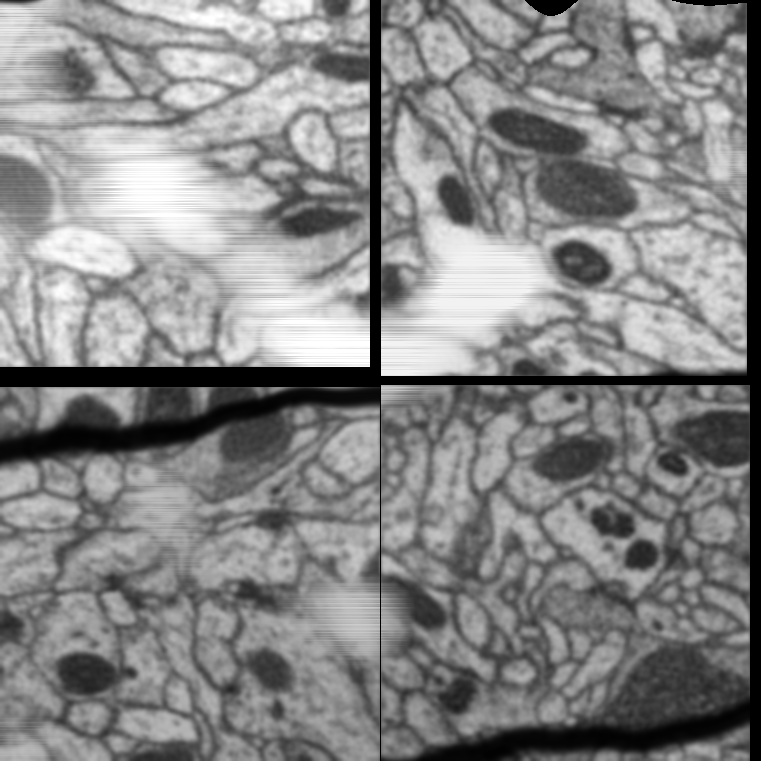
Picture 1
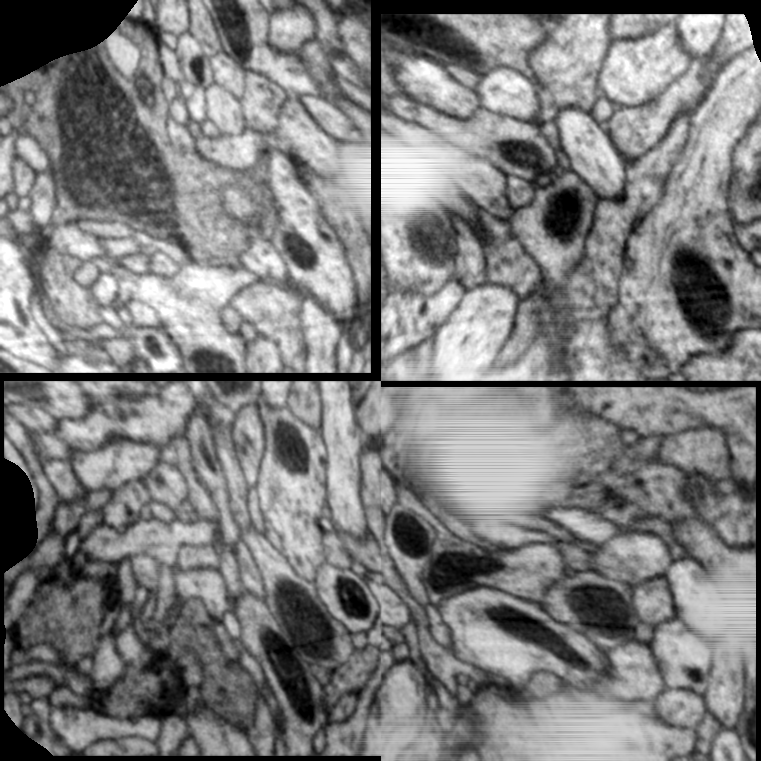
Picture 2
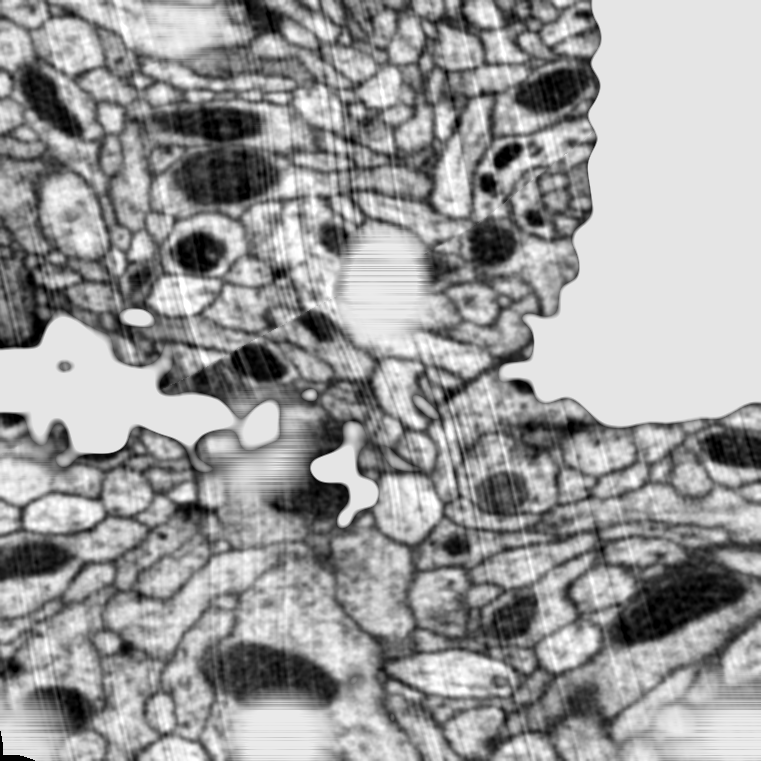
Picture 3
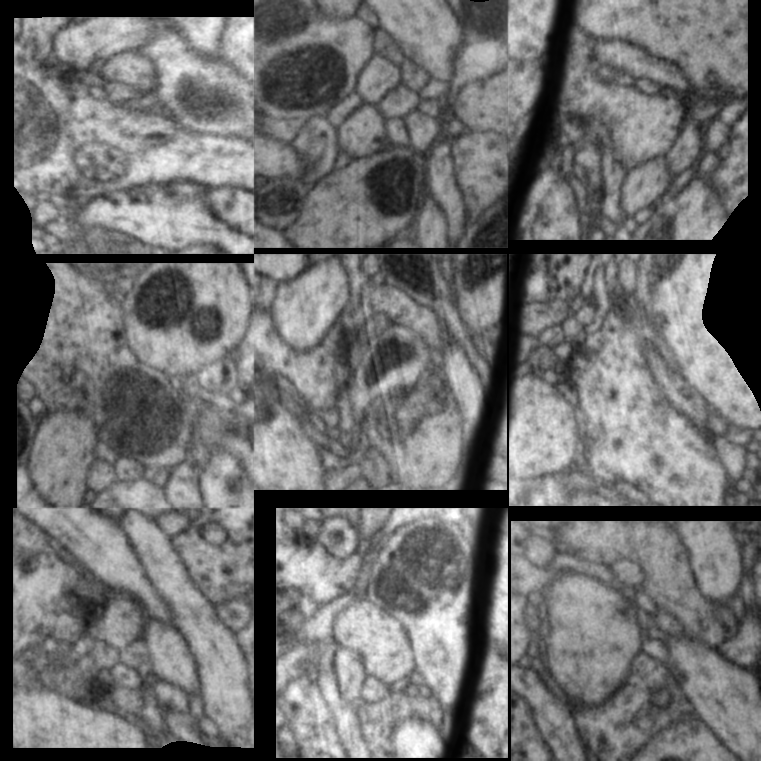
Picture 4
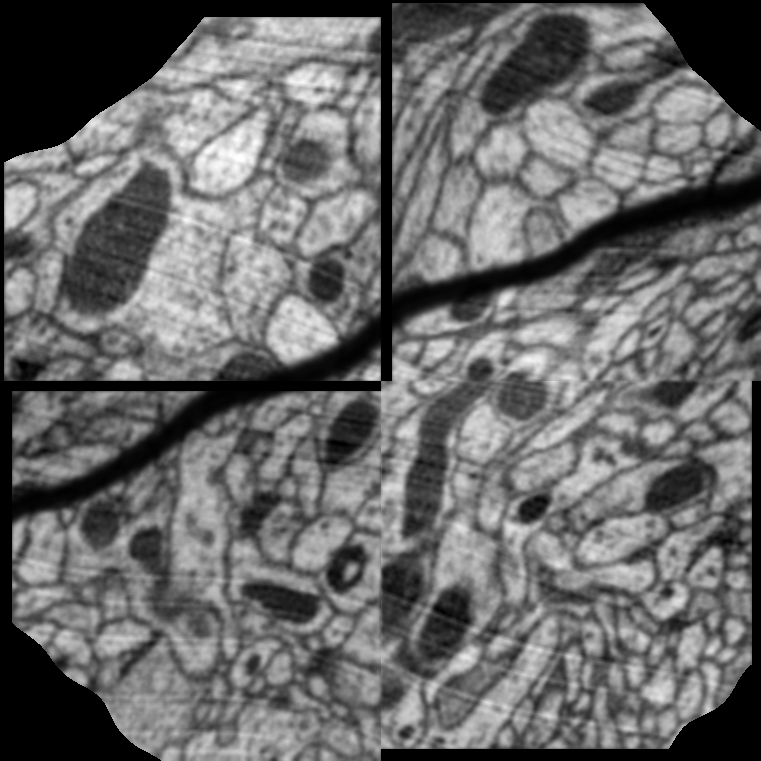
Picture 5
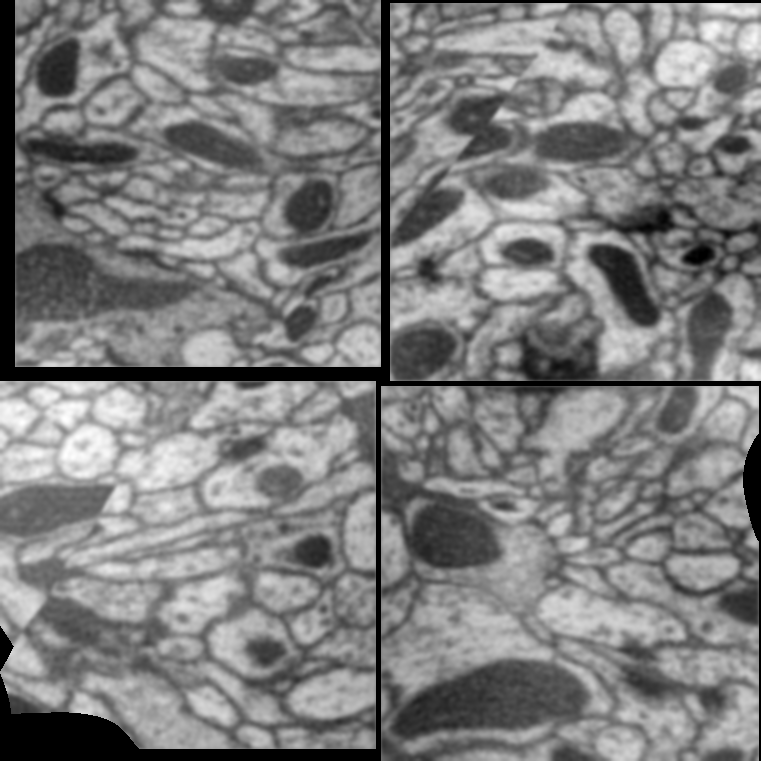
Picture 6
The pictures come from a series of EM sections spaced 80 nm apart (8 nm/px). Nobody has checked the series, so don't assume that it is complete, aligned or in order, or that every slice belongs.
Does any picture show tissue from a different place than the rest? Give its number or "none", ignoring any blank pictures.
4

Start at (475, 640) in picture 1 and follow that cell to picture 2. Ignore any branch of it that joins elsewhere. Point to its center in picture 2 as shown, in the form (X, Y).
(153, 419)

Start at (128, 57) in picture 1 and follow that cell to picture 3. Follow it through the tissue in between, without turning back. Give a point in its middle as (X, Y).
(571, 488)

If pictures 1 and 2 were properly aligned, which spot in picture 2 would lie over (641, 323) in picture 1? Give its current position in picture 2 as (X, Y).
(354, 539)

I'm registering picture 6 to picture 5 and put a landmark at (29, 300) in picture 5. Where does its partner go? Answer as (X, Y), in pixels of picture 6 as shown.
(613, 731)

